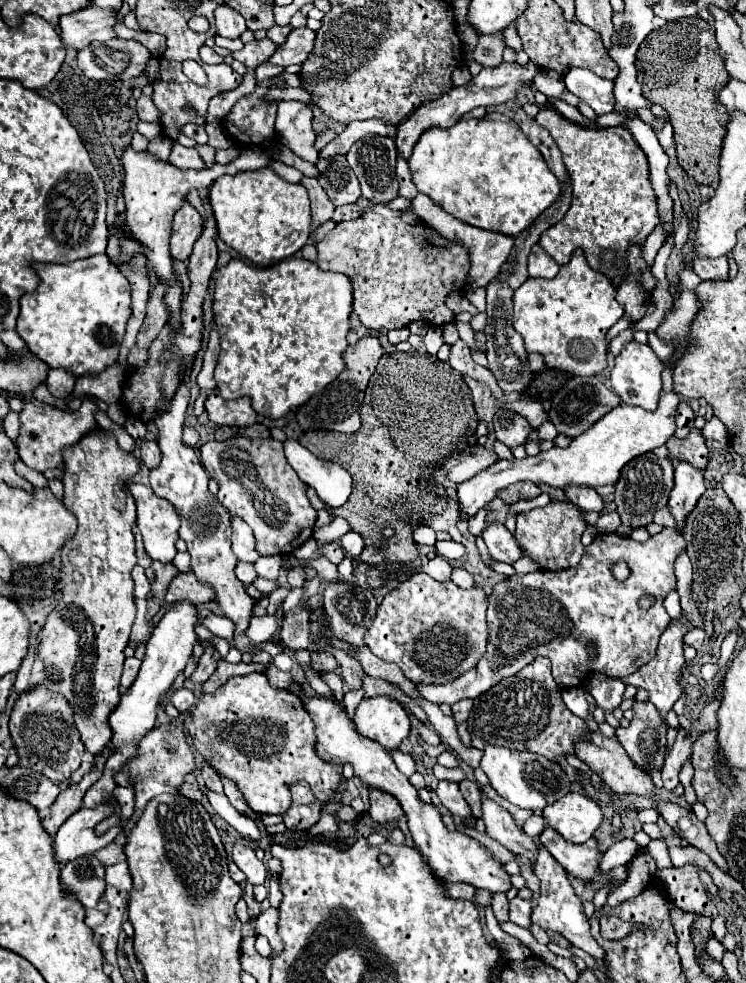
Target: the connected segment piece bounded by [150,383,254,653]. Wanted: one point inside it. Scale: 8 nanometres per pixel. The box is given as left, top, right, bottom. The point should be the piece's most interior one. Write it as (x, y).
(204, 523)

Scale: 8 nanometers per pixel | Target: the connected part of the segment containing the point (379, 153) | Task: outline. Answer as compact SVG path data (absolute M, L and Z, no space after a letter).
M370 135L352 145L348 151L346 159L350 169L356 173L360 187L362 187L362 197L372 201L372 203L390 203L392 199L398 197L398 179L396 179L396 145L390 137L380 137L380 135Z

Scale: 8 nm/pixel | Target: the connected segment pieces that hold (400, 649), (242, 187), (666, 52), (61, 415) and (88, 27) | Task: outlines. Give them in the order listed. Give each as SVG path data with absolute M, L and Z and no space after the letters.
M418 573L382 599L364 641L376 657L396 663L412 683L444 685L476 667L484 655L486 607L488 597L482 587L460 589L452 581L440 583Z
M256 169L256 171L240 171L236 175L222 175L210 187L210 205L218 227L218 237L238 251L242 257L250 259L260 267L268 267L274 261L284 257L292 257L300 251L308 241L310 231L310 199L304 185L294 185L278 177L272 169Z
M698 17L668 21L642 41L636 67L642 95L668 111L674 127L678 163L682 169L688 171L696 183L716 183L718 155L726 135L726 125L730 121L728 111L718 103L718 93L730 77L726 75L714 29L708 21Z
M26 397L24 399L24 409L20 411L20 435L16 439L16 449L20 459L36 471L46 471L46 469L56 469L62 467L62 451L74 443L78 443L82 439L82 435L86 435L88 431L96 429L96 421L94 421L94 411L98 407L94 405L94 401L84 399L84 407L80 409L66 409L60 411L52 405L40 403L34 397Z
M90 5L82 11L76 11L74 15L64 15L58 29L62 43L82 49L88 47L92 41L114 39L114 25L116 13L112 9L100 9Z

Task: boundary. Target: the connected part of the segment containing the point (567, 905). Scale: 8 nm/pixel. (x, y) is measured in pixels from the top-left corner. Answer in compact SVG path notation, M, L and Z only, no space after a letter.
M540 845L538 855L536 855L536 863L534 863L534 873L540 879L540 899L538 899L538 907L532 911L532 923L540 925L542 929L550 929L560 933L562 937L566 937L574 947L586 951L588 955L592 955L594 959L604 959L604 949L594 941L594 937L590 935L590 925L588 919L584 915L582 909L582 901L578 899L578 895L574 893L566 871L560 867L560 863Z

